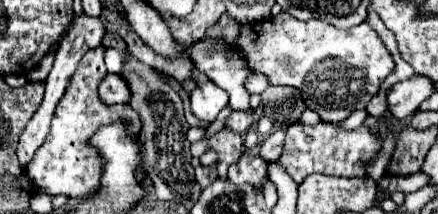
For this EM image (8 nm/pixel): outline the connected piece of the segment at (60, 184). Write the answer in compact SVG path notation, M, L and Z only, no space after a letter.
M104 46L92 48L84 54L68 90L64 92L64 96L60 98L60 102L56 106L56 114L52 118L48 138L36 150L34 158L28 164L28 174L36 182L38 192L46 192L46 194L54 194L54 196L64 194L70 198L94 196L96 190L100 188L100 178L104 172L104 158L100 156L98 148L94 148L90 144L92 134L100 126L112 124L116 120L122 120L134 138L136 138L136 134L140 134L142 122L140 122L138 112L130 104L108 106L98 96L98 86L104 80L104 76L108 74L106 64L104 64L104 54L106 54Z

